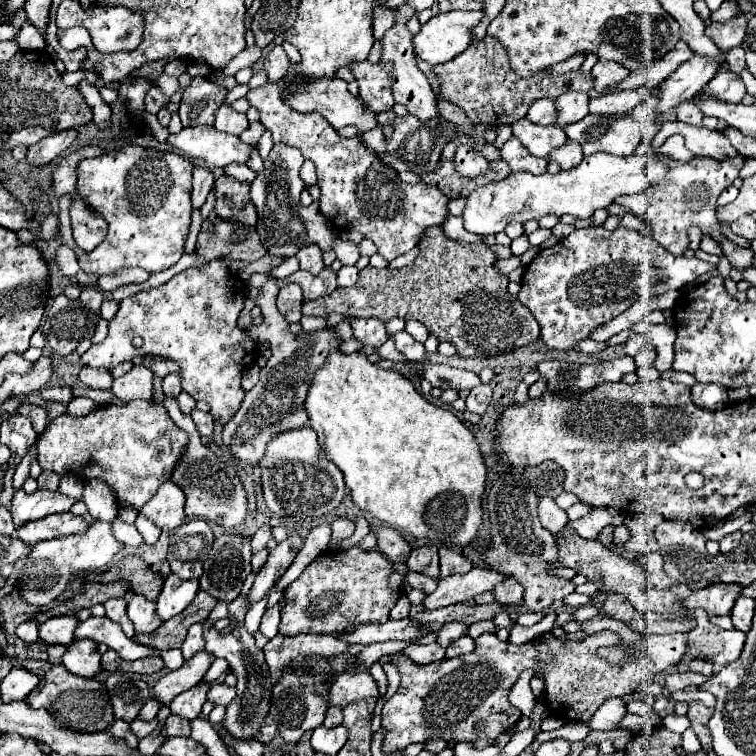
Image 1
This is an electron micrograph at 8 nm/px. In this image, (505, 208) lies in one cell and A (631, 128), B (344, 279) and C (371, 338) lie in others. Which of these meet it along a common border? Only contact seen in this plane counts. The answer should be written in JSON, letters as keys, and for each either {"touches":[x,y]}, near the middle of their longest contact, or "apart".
{"A":{"touches":[609,153]},"B":"apart","C":"apart"}

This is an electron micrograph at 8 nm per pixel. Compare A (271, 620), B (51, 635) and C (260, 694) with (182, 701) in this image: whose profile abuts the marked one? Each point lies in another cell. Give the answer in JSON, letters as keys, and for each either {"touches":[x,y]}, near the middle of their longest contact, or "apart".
{"A":"apart","B":"apart","C":"apart"}

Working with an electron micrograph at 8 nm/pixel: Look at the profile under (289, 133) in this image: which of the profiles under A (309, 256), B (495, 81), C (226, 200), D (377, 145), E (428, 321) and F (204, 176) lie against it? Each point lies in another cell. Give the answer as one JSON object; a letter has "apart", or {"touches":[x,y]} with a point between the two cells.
{"A":"apart","B":"apart","C":"apart","D":{"touches":[365,145]},"E":{"touches":[427,229]},"F":"apart"}

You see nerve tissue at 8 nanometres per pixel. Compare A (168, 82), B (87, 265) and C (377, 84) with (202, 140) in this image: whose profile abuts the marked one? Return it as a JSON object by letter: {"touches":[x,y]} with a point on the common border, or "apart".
{"A":"apart","B":{"touches":[186,158]},"C":"apart"}

